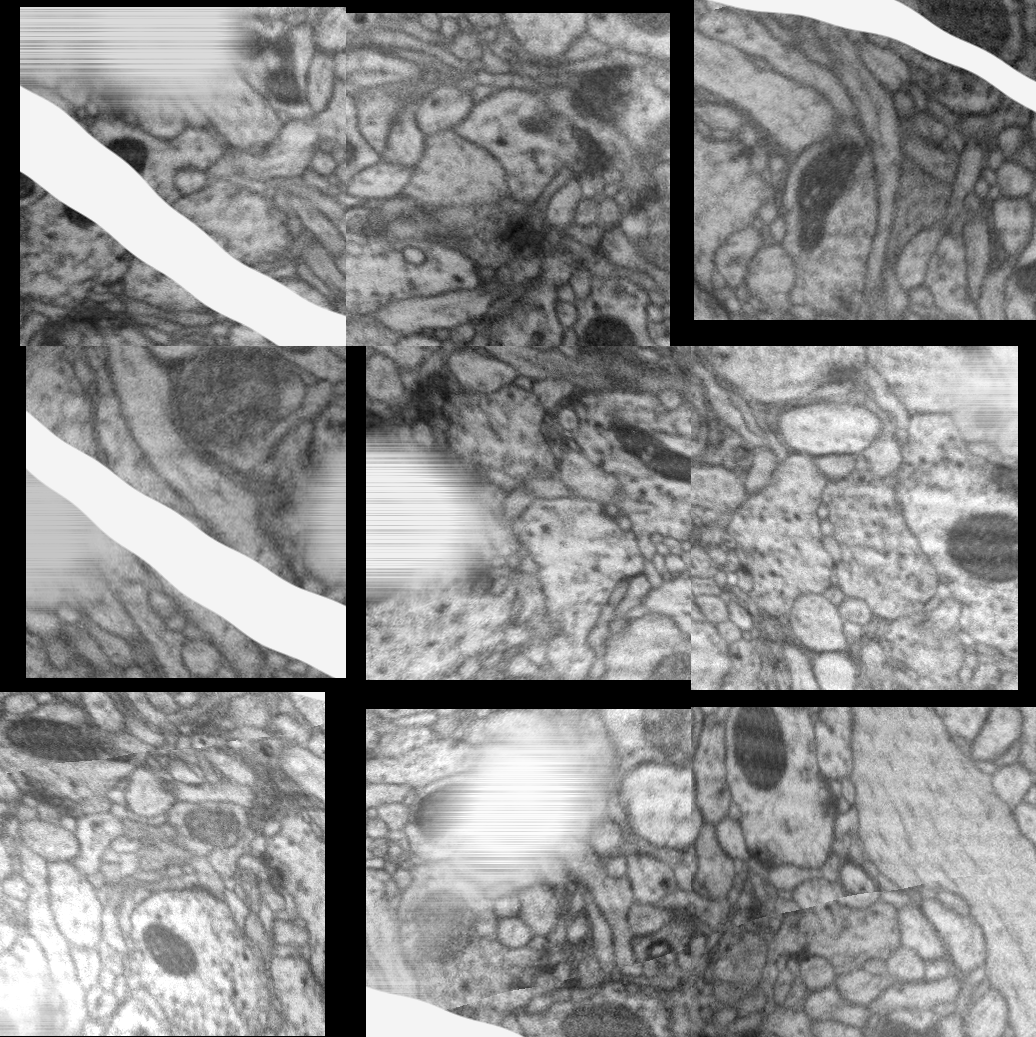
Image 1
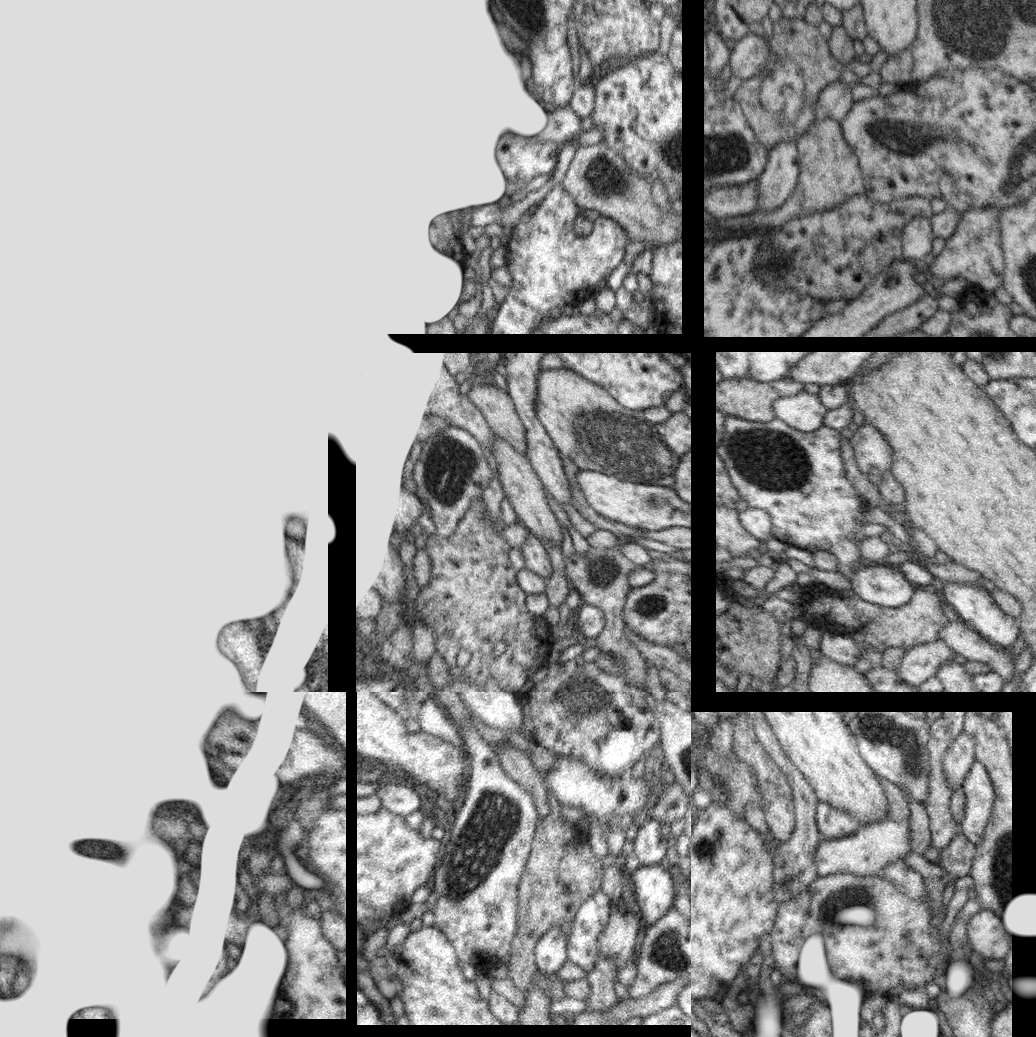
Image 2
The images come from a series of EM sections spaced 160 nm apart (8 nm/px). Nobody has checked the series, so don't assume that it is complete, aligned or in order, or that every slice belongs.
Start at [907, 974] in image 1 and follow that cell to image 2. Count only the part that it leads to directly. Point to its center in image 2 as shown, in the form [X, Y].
[958, 683]

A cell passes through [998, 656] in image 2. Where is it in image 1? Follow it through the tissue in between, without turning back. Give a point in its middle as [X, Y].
[915, 934]

